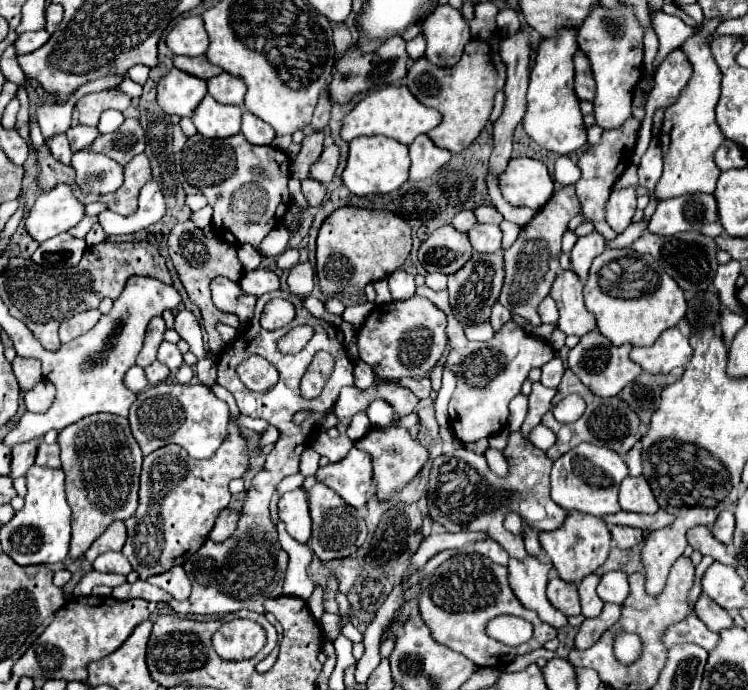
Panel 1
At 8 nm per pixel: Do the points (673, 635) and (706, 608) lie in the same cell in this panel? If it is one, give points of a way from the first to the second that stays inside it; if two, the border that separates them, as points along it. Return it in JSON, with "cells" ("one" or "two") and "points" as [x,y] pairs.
{"cells":"two","points":[[694,613],[707,625],[707,628],[709,628],[709,630],[719,633]]}

